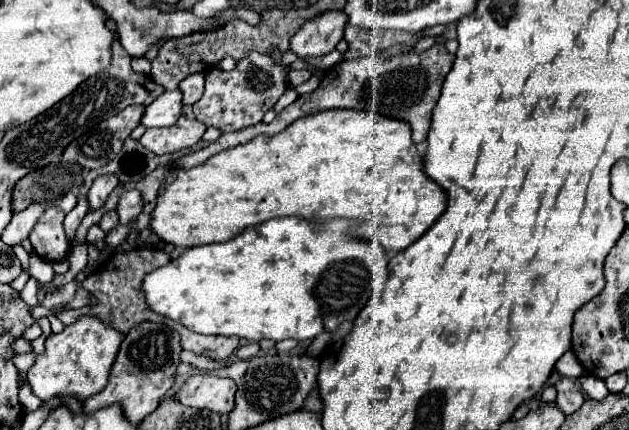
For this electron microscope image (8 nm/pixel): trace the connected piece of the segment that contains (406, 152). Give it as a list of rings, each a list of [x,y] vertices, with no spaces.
[[[331,109],[331,111],[317,111],[315,115],[297,119],[291,123],[283,133],[279,135],[257,135],[245,145],[237,145],[231,149],[223,149],[215,157],[207,159],[203,165],[197,165],[193,169],[181,169],[175,173],[173,181],[163,189],[163,193],[157,199],[157,207],[151,213],[151,229],[167,243],[171,245],[181,245],[181,247],[197,247],[197,245],[207,245],[207,243],[219,243],[219,241],[231,241],[235,235],[243,233],[247,227],[259,225],[263,221],[275,219],[275,217],[287,217],[287,215],[301,215],[305,219],[331,219],[331,217],[347,217],[347,219],[361,219],[369,223],[371,227],[361,227],[361,235],[367,241],[379,243],[385,251],[403,251],[409,247],[413,241],[417,241],[445,211],[447,207],[447,193],[425,175],[423,171],[423,157],[417,151],[417,145],[411,139],[411,125],[403,123],[401,119],[391,119],[383,115],[373,115],[371,111],[355,111],[355,109]]]

